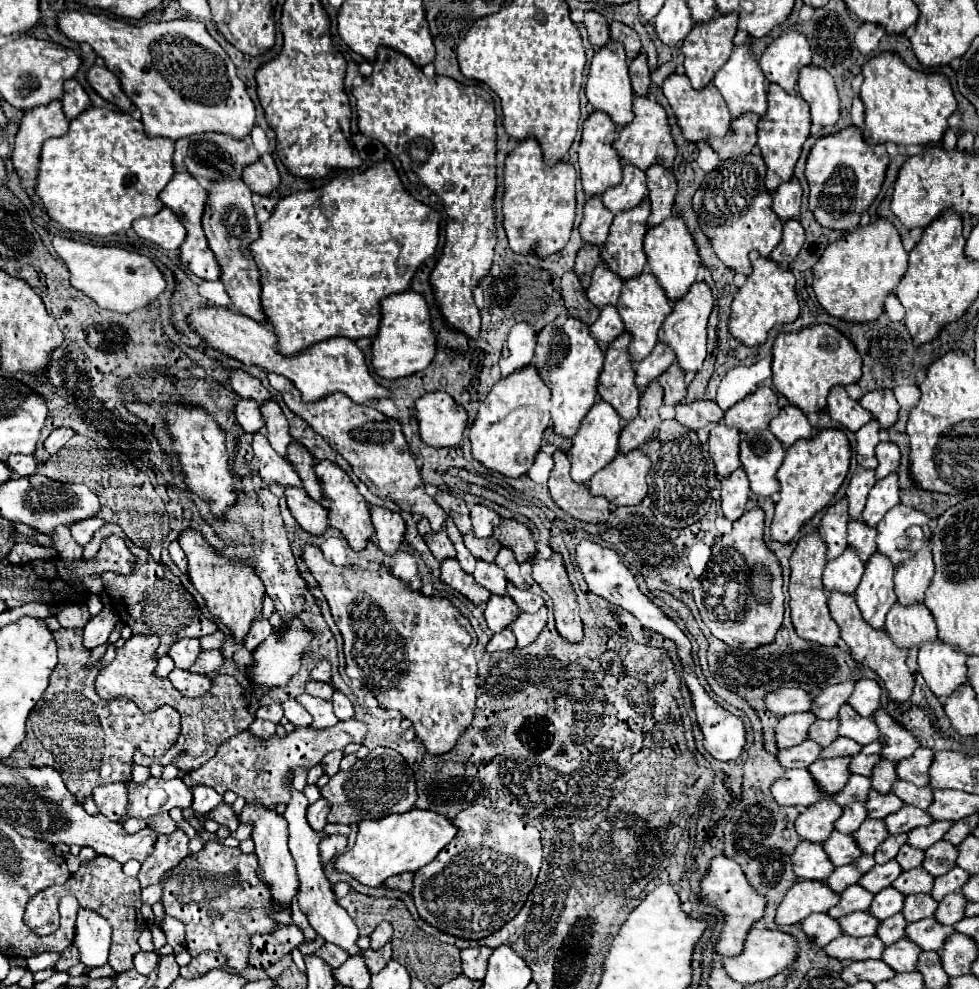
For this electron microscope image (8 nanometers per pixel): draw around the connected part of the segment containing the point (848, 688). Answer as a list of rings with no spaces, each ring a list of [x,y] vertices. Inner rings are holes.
[[[847,680],[847,682],[841,682],[841,684],[825,688],[825,692],[815,696],[815,704],[813,704],[811,712],[815,716],[819,716],[819,718],[825,718],[825,720],[835,718],[839,714],[839,708],[853,694],[853,688],[855,688],[853,680]]]

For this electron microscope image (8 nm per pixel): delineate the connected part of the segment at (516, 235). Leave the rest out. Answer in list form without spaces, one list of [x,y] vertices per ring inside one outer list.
[[[529,136],[515,146],[505,160],[503,196],[503,226],[509,238],[509,248],[515,254],[537,254],[545,258],[565,248],[575,222],[575,180],[577,170],[571,162],[545,162],[537,138]]]

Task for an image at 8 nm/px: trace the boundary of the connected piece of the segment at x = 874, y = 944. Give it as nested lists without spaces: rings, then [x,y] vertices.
[[[839,936],[837,940],[829,942],[825,946],[825,952],[829,956],[835,956],[839,960],[869,960],[869,958],[881,958],[885,950],[885,944],[879,940],[879,936]]]

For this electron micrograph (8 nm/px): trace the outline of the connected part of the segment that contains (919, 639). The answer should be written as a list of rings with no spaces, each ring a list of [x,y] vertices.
[[[895,602],[887,614],[885,630],[903,648],[921,646],[925,640],[937,638],[937,626],[931,610],[923,602],[901,604]]]

